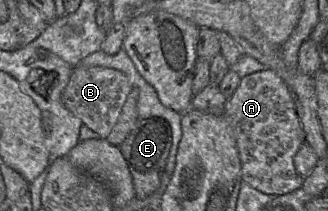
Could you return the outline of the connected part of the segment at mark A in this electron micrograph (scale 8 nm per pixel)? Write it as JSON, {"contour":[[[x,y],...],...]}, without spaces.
{"contour":[[[263,69],[240,78],[239,84],[225,102],[224,116],[231,125],[241,162],[242,182],[271,195],[282,195],[301,188],[304,177],[296,171],[293,158],[305,141],[300,119],[291,92],[284,81],[271,69]]]}

